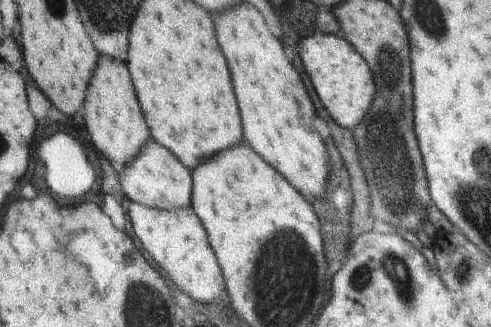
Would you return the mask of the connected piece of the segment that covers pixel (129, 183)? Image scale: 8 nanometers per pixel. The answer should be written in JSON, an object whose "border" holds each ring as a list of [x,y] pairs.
{"border":[[[153,138],[147,144],[145,150],[124,168],[124,172],[119,175],[121,184],[125,193],[131,201],[140,202],[145,206],[155,207],[158,209],[183,209],[190,206],[193,194],[193,172],[189,169],[186,163],[182,163],[179,157],[164,144],[161,144],[157,139]]]}

